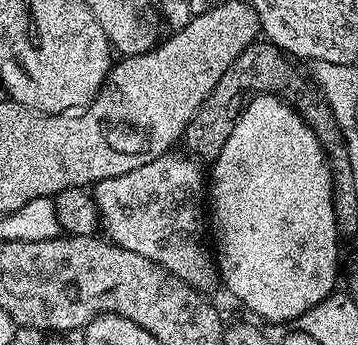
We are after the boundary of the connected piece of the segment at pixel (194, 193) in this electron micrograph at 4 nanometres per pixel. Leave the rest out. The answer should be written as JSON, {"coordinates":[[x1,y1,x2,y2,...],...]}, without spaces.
{"coordinates":[[184,152,176,153,163,154,150,164,142,164,142,168,134,168,134,172,95,183,94,197,99,225,103,237,109,242,130,252,138,252,138,256,146,256,184,285,209,292,215,286,219,287,221,280,214,250,210,245,210,234,206,229,206,174,200,171,201,163,195,157]]}

